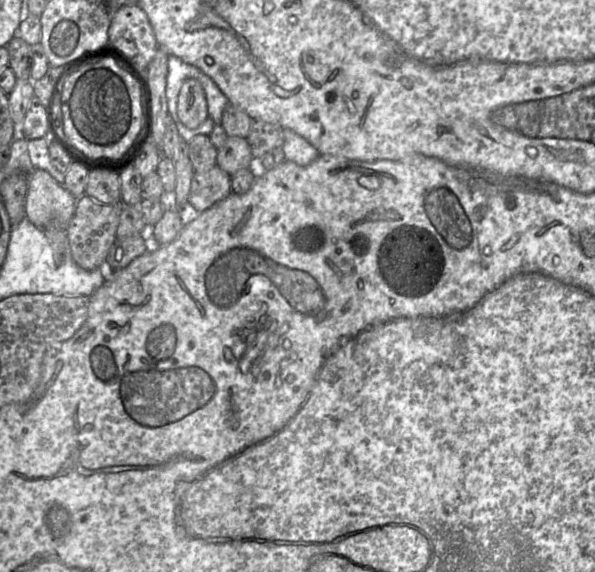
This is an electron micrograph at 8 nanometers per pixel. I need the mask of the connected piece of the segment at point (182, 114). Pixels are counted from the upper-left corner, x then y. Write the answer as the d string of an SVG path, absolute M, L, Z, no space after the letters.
M196 79L183 83L178 94L177 116L188 129L196 129L208 117L205 92Z

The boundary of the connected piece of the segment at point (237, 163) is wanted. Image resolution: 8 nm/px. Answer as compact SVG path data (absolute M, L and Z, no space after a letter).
M228 136L224 145L218 148L216 165L231 176L238 170L252 168L254 162L246 138Z

